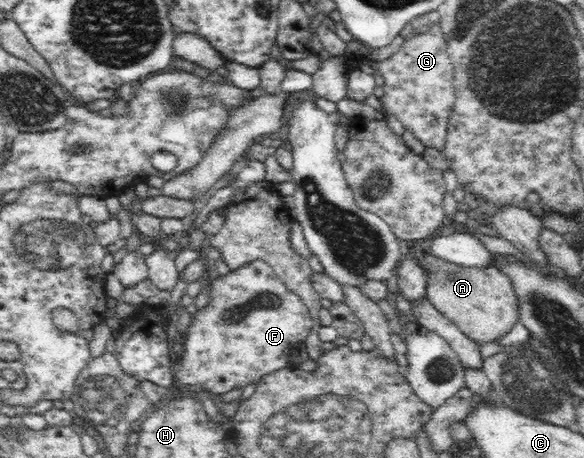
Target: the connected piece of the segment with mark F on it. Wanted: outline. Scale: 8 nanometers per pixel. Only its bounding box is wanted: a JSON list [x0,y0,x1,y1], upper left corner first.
[177,259,314,394]

